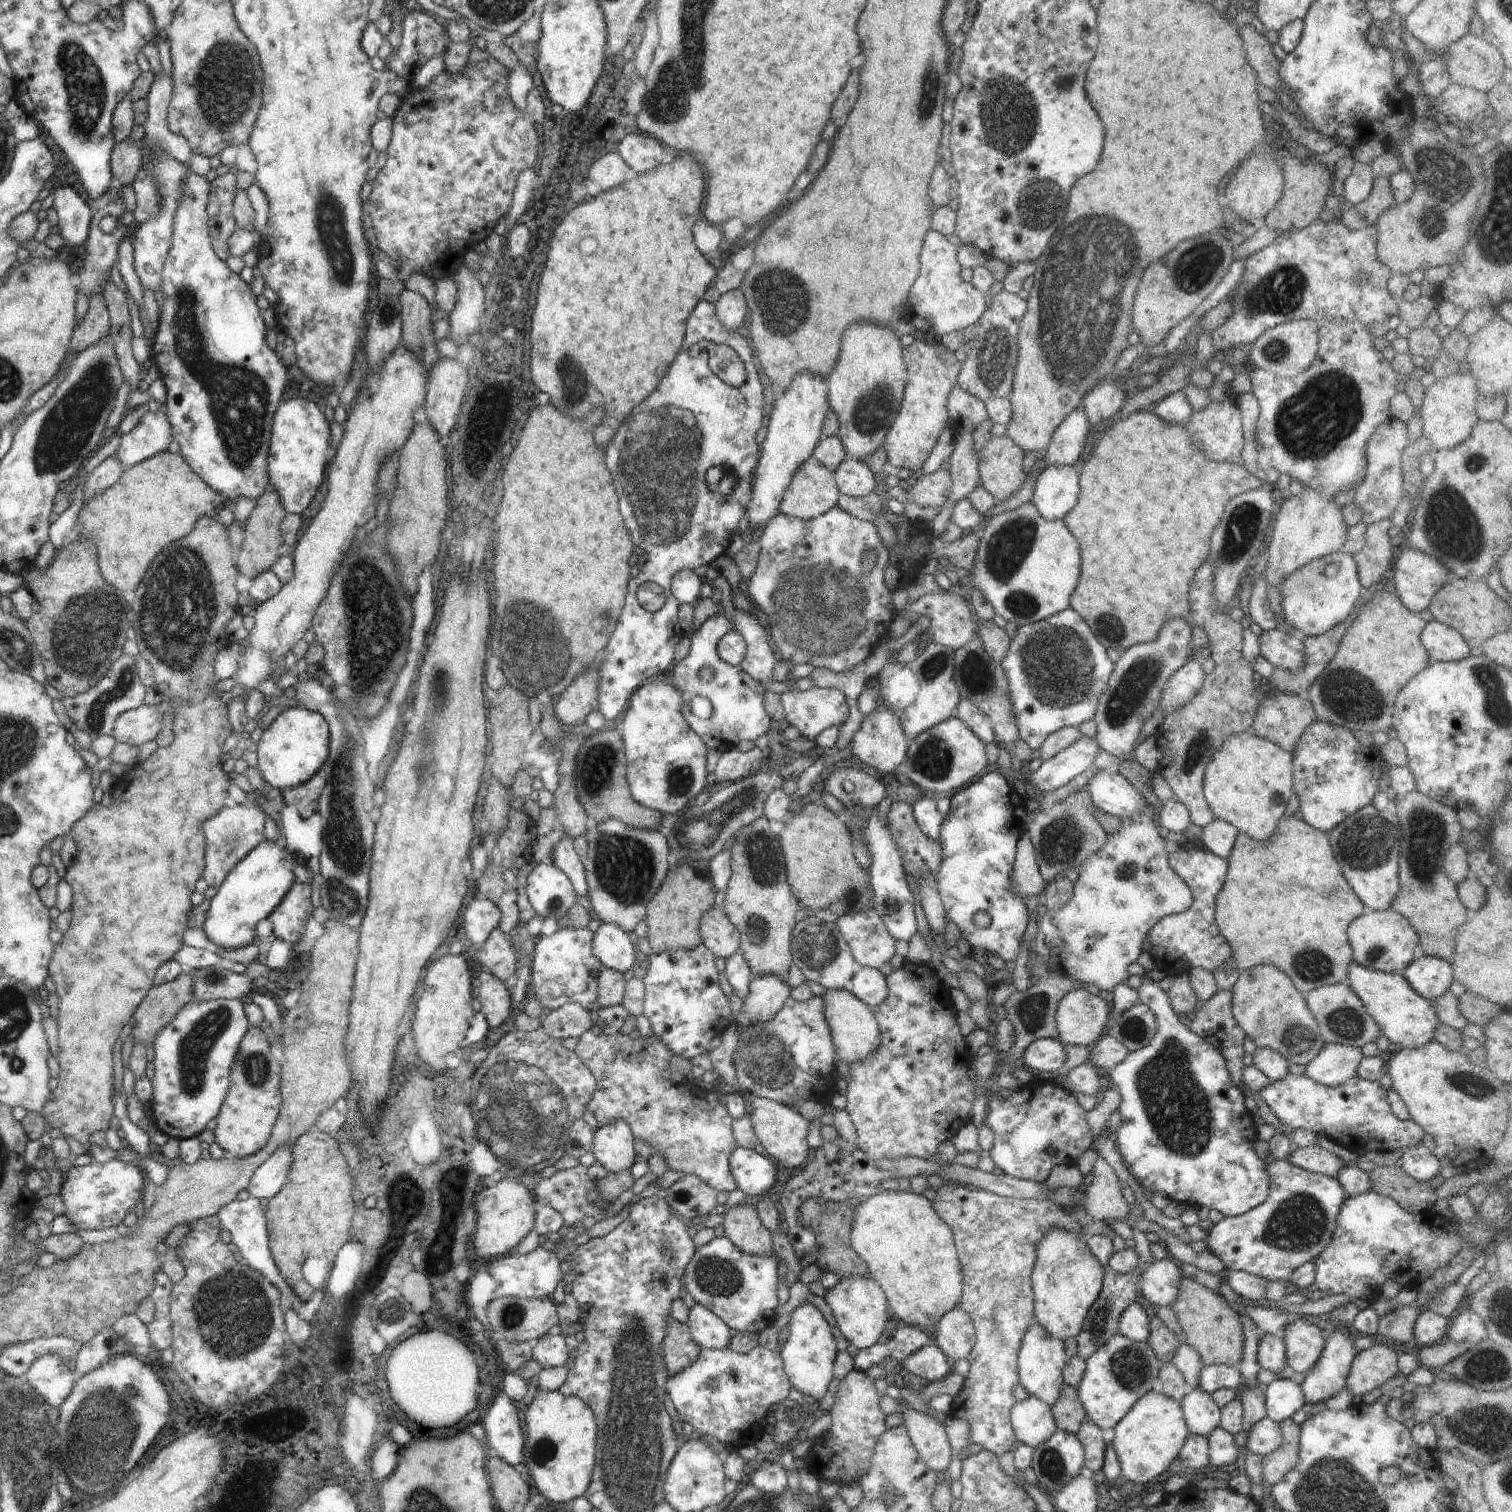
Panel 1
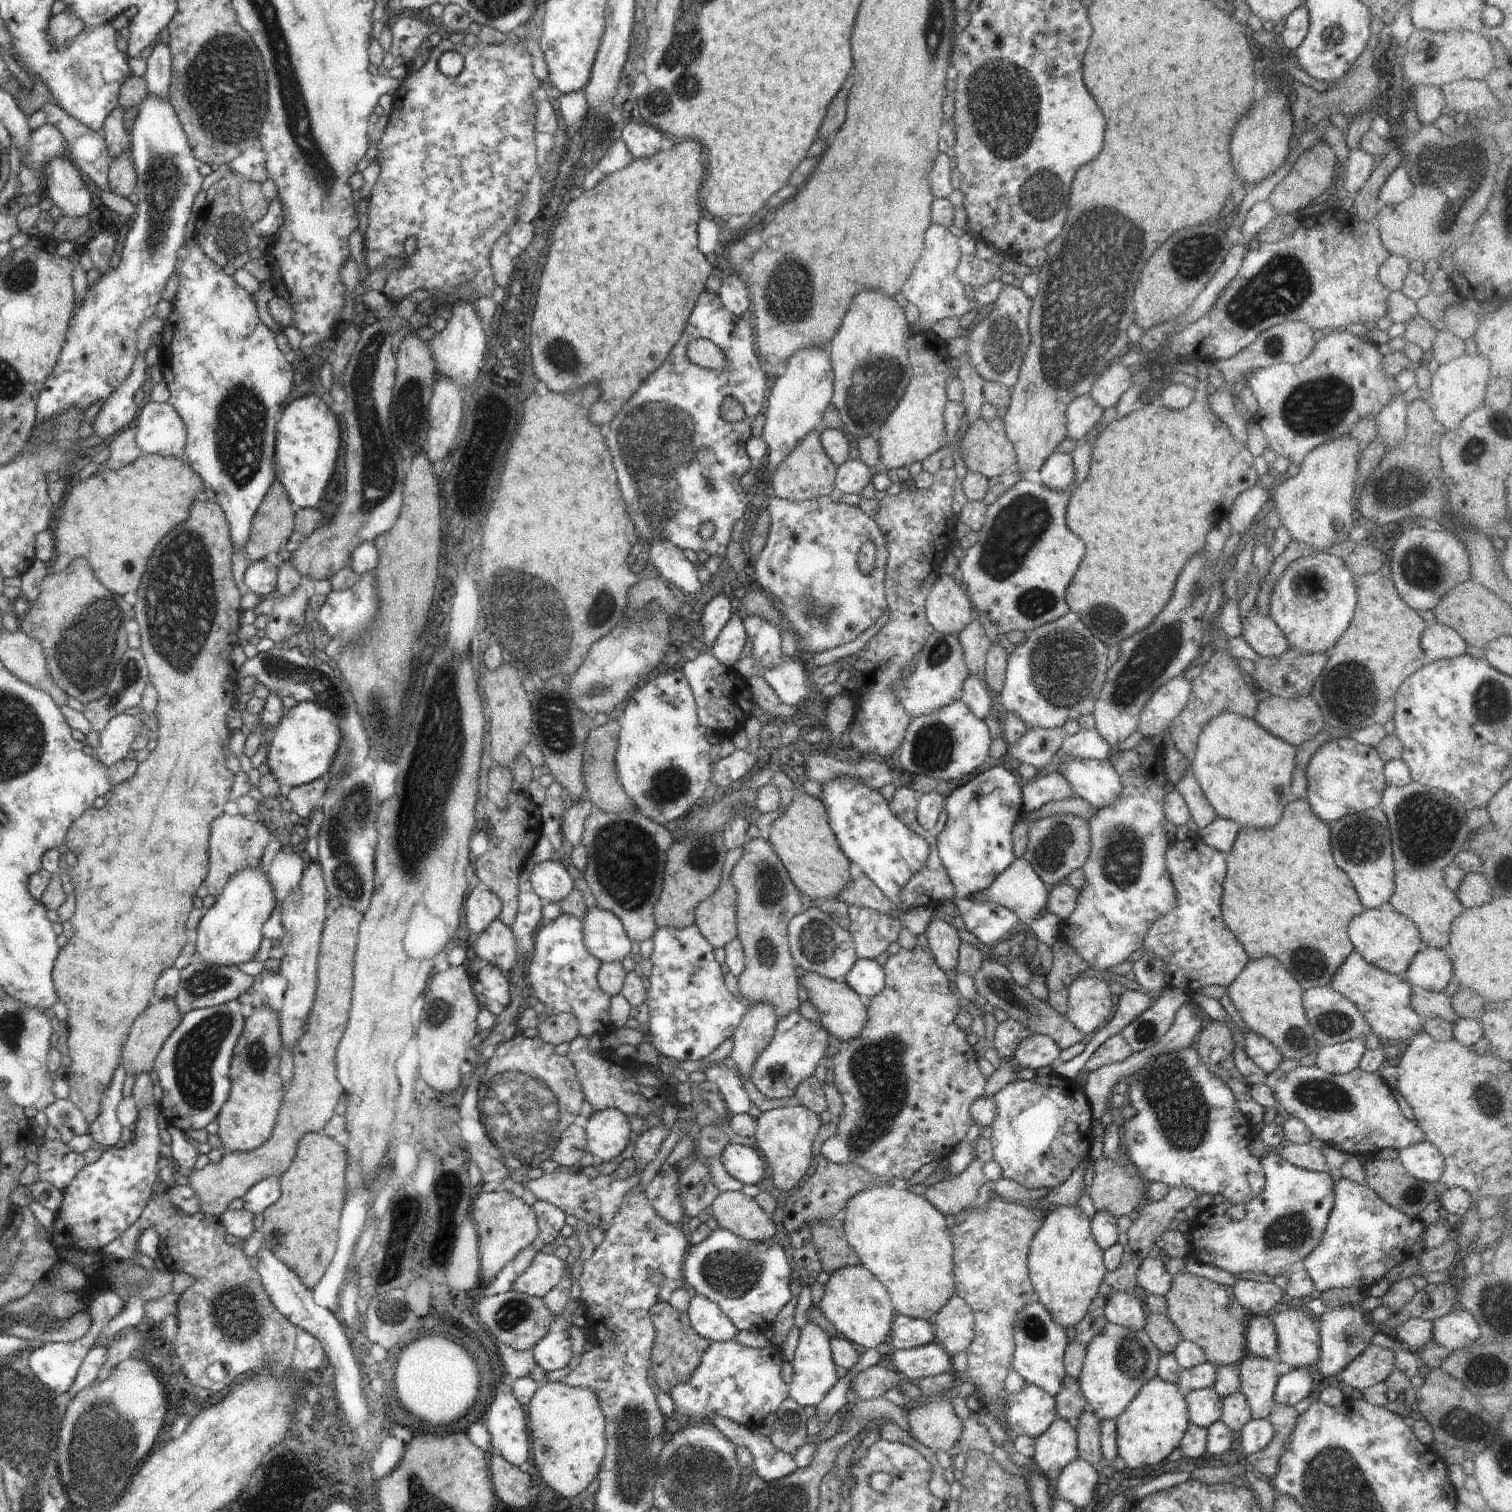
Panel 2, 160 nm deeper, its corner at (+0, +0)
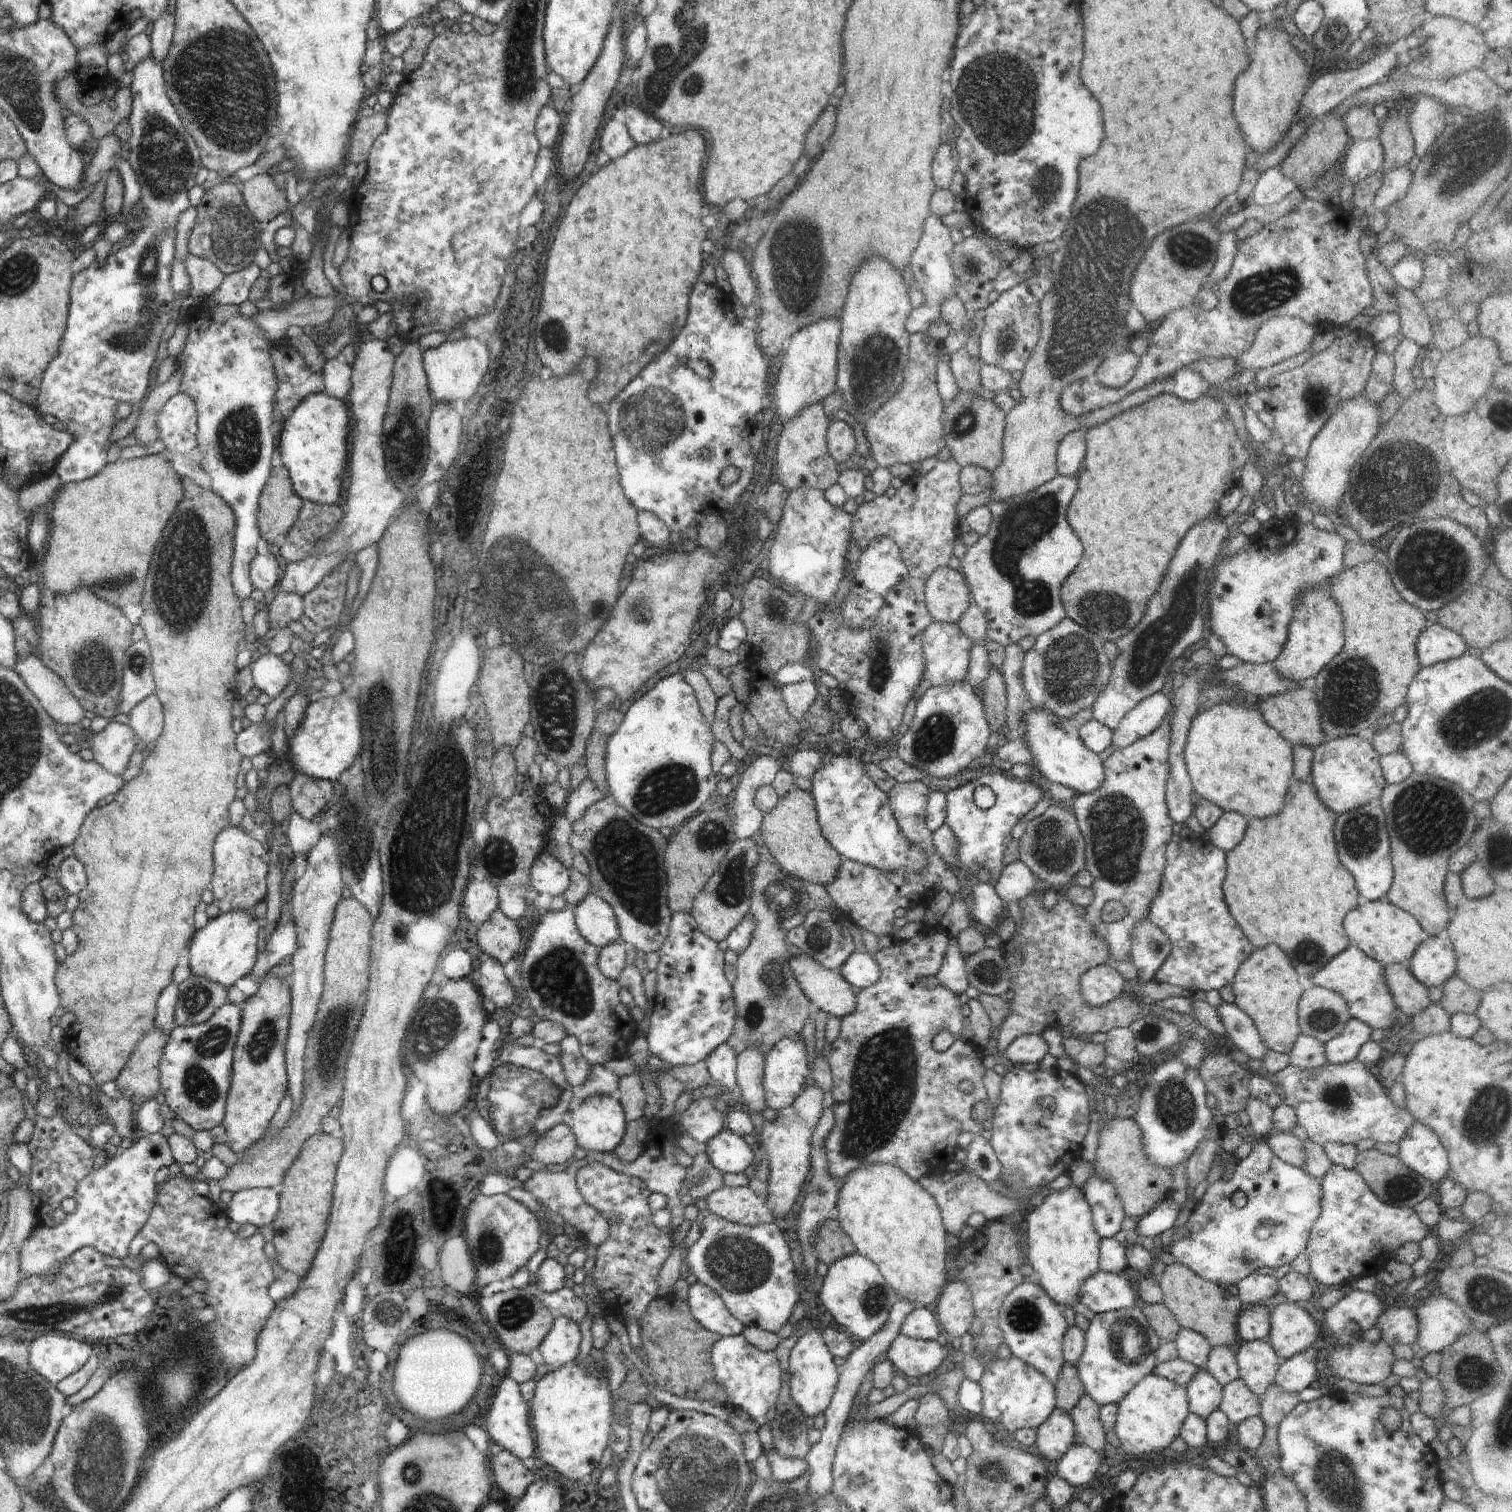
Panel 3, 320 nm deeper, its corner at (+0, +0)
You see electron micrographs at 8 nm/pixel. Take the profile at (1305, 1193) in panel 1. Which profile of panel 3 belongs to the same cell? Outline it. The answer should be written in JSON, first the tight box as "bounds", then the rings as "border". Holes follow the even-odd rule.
{"bounds":[1167,1140,1323,1285],"border":[[[1256,1140],[1256,1143],[1251,1146],[1250,1153],[1236,1163],[1234,1173],[1230,1176],[1230,1178],[1228,1178],[1228,1180],[1220,1177],[1220,1179],[1216,1180],[1214,1183],[1209,1184],[1202,1198],[1200,1198],[1199,1201],[1196,1201],[1195,1206],[1192,1208],[1192,1214],[1189,1215],[1185,1224],[1183,1226],[1179,1226],[1173,1232],[1172,1242],[1168,1243],[1167,1251],[1174,1256],[1176,1261],[1185,1264],[1190,1270],[1193,1270],[1203,1279],[1223,1285],[1235,1285],[1237,1281],[1254,1273],[1254,1270],[1260,1270],[1260,1268],[1280,1268],[1280,1266],[1284,1266],[1284,1264],[1290,1264],[1293,1260],[1296,1260],[1300,1254],[1305,1252],[1306,1247],[1308,1246],[1307,1240],[1309,1238],[1313,1222],[1321,1213],[1320,1203],[1322,1195],[1323,1192],[1321,1189],[1320,1178],[1311,1178],[1311,1176],[1304,1173],[1301,1168],[1286,1164],[1272,1152],[1272,1149],[1265,1143],[1264,1140]],[[1238,1190],[1242,1190],[1242,1192],[1244,1192],[1244,1196],[1246,1196],[1246,1204],[1242,1207],[1234,1205],[1231,1201],[1231,1196],[1234,1192],[1238,1192]]]}

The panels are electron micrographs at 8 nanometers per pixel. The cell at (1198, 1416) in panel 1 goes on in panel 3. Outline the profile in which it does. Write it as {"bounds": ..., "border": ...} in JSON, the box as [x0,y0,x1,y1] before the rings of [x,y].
{"bounds":[1184,1368,1223,1419],"border":[[[1205,1368],[1198,1369],[1184,1387],[1188,1393],[1191,1413],[1205,1419],[1219,1408],[1223,1386]]]}

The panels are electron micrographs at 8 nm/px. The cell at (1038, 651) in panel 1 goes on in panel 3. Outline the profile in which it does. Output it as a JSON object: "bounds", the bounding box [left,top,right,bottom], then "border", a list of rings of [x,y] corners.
{"bounds":[1021,616,1112,719],"border":[[[1066,616],[1056,626],[1039,634],[1034,646],[1025,652],[1021,670],[1029,708],[1042,707],[1067,719],[1079,710],[1090,708],[1108,684],[1112,672],[1103,646],[1104,641],[1097,634],[1090,634]]]}

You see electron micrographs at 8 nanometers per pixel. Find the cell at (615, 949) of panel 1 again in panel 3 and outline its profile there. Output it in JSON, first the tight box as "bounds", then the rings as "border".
{"bounds":[572,893,622,950],"border":[[[588,893],[572,907],[580,934],[599,950],[614,941],[622,941],[613,908],[598,895]]]}

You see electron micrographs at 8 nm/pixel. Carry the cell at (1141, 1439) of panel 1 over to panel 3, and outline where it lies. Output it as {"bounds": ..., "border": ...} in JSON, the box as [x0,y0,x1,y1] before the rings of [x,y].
{"bounds":[1113,1373,1191,1458],"border":[[[1154,1373],[1137,1382],[1118,1406],[1113,1429],[1120,1440],[1120,1447],[1126,1454],[1132,1454],[1132,1458],[1138,1454],[1150,1454],[1168,1448],[1179,1435],[1184,1419],[1191,1413],[1185,1387]]]}

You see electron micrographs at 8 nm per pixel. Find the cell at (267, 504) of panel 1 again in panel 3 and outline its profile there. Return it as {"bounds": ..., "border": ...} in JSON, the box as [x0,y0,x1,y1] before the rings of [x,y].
{"bounds":[257,449,304,544],"border":[[[279,449],[272,457],[272,472],[259,496],[257,525],[261,538],[274,544],[290,530],[304,501],[295,493]]]}

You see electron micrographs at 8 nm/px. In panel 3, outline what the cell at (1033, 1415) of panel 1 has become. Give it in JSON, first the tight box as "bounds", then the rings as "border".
{"bounds":[978,1354,1057,1434],"border":[[[994,1354],[983,1363],[983,1367],[984,1373],[978,1382],[983,1392],[980,1419],[999,1422],[1013,1434],[1020,1429],[1037,1429],[1057,1407],[1055,1385],[1038,1369],[1014,1355],[1002,1359]]]}

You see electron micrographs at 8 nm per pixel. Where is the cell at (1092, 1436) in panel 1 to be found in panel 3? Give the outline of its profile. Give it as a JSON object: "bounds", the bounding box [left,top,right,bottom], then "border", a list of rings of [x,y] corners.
{"bounds":[1068,1394,1107,1452],"border":[[[1085,1394],[1068,1412],[1075,1424],[1074,1443],[1089,1446],[1096,1452],[1102,1450],[1107,1443],[1099,1410],[1099,1404]]]}

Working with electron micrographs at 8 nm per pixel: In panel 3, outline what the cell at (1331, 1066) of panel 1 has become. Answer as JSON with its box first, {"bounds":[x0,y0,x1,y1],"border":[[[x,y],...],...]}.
{"bounds":[1325,1017,1373,1065],"border":[[[1350,1017],[1344,1030],[1325,1042],[1325,1055],[1328,1063],[1343,1065],[1356,1060],[1364,1043],[1370,1041],[1373,1028],[1361,1020]]]}

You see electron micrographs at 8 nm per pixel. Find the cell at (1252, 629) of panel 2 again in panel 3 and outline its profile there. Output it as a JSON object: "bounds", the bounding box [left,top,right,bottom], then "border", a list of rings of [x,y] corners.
{"bounds":[1207,515,1346,665],"border":[[[1292,515],[1285,520],[1277,520],[1276,526],[1261,529],[1238,553],[1224,551],[1215,564],[1215,575],[1208,589],[1207,625],[1218,635],[1226,647],[1227,654],[1239,658],[1241,662],[1253,665],[1272,663],[1287,641],[1287,630],[1293,619],[1295,608],[1301,597],[1332,582],[1334,574],[1345,568],[1343,552],[1346,544],[1338,533],[1321,530],[1313,523],[1301,523]]]}

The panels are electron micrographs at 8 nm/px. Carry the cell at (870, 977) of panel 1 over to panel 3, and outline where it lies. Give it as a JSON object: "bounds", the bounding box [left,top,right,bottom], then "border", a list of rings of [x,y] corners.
{"bounds":[839,951,880,990],"border":[[[854,951],[842,964],[839,974],[856,990],[860,990],[878,982],[880,969],[870,952]]]}

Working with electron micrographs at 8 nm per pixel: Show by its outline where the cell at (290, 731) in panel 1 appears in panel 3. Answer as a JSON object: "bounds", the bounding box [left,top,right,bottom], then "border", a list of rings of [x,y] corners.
{"bounds":[289,692,363,780],"border":[[[345,692],[309,704],[289,742],[290,758],[296,772],[313,779],[338,780],[359,757],[363,746],[362,726],[359,702]]]}

